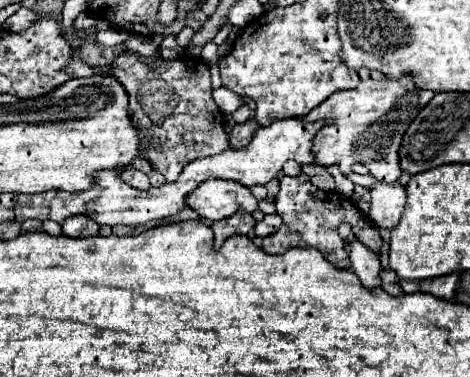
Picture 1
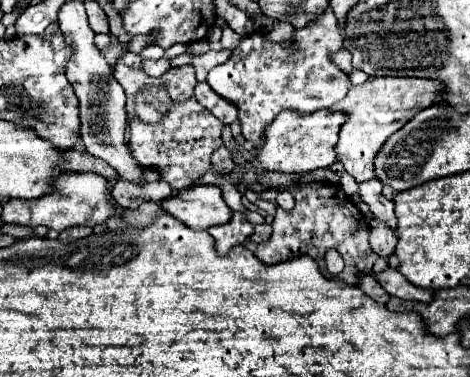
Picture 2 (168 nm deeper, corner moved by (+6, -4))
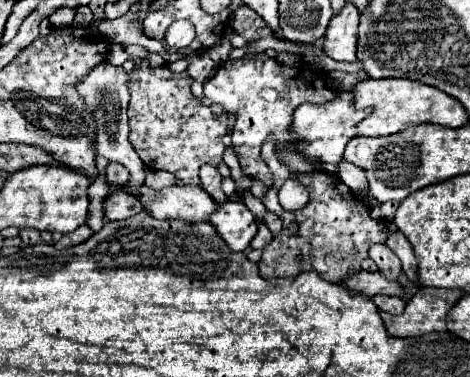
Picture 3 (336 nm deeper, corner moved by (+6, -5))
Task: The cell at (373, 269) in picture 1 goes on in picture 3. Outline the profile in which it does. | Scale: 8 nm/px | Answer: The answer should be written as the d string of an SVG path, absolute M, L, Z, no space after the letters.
M378 294L376 298L372 298L372 302L380 310L390 312L390 314L402 314L404 308L406 308L406 302L402 298L396 298L396 296L382 296L382 294Z

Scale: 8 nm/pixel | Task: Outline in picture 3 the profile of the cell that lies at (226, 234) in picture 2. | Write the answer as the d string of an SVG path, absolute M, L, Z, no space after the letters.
M242 202L220 204L210 222L234 252L242 252L258 232L252 212Z

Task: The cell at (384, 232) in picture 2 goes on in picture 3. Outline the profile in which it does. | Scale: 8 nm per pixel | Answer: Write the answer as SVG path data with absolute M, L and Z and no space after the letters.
M374 244L368 252L368 256L378 264L378 270L380 274L384 274L386 278L390 280L398 280L402 268L400 268L400 262L396 258L396 254L388 248L388 246L382 246L382 244Z

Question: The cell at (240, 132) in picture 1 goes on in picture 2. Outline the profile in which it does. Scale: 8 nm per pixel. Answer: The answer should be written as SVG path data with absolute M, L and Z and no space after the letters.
M226 145L218 147L214 153L212 153L212 165L214 165L214 171L218 173L228 173L234 169L234 161L232 161L232 153Z

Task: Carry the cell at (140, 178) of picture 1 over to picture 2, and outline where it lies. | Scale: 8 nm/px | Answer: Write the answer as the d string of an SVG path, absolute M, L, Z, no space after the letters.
M116 181L112 189L112 197L118 205L126 209L138 209L144 201L164 201L172 195L172 189L166 181L154 181L154 183L132 183L132 181Z

